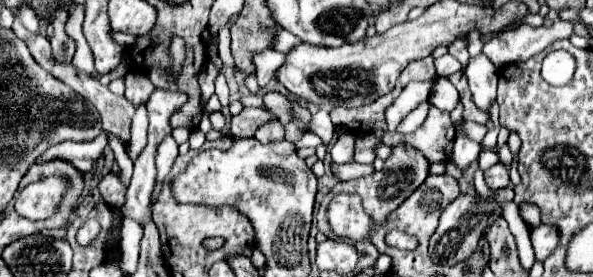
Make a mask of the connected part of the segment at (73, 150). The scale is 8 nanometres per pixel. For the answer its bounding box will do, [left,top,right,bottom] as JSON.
[36,134,106,172]

